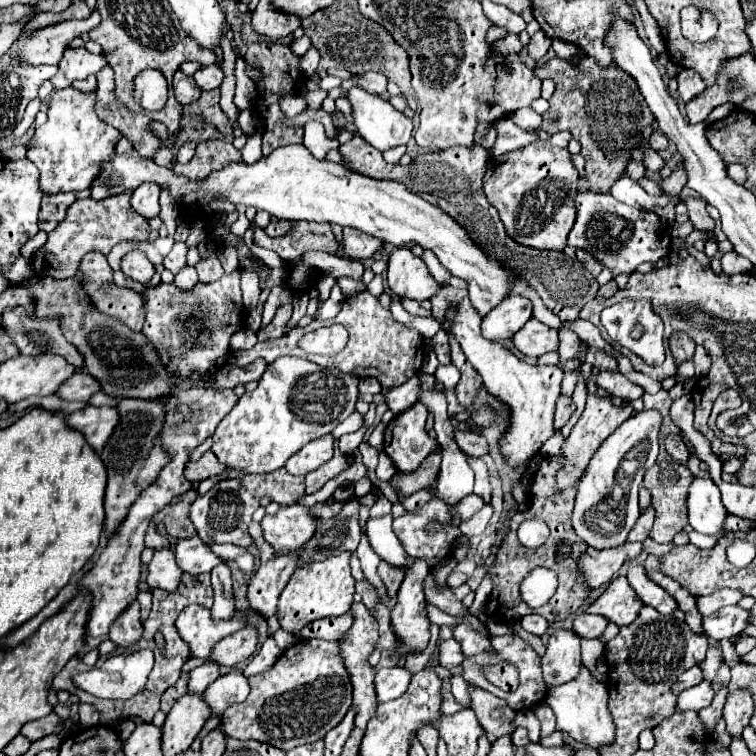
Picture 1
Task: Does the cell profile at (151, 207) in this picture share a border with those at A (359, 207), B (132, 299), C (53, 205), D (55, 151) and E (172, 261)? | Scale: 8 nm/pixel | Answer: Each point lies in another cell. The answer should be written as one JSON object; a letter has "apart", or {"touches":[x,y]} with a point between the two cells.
{"A":{"touches":[147,181]},"B":"apart","C":"apart","D":"apart","E":"apart"}

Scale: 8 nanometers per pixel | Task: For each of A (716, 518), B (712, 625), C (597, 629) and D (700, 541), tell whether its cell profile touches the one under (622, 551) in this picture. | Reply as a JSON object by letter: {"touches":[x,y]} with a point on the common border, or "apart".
{"A":"apart","B":"apart","C":"apart","D":"apart"}

